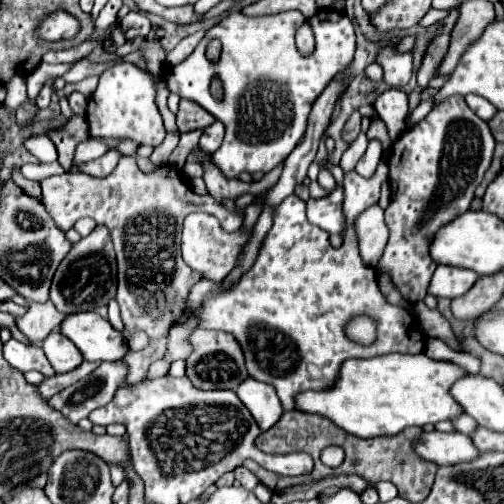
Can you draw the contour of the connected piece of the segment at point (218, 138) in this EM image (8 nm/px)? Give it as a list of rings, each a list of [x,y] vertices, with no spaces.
[[[215,121],[213,125],[205,127],[205,131],[203,131],[201,139],[199,139],[199,145],[201,145],[205,151],[209,151],[209,153],[215,153],[215,151],[219,149],[221,141],[223,141],[223,133],[225,133],[225,127],[223,127],[223,123]]]

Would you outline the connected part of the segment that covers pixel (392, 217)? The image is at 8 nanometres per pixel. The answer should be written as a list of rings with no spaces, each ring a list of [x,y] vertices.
[[[451,95],[437,103],[427,117],[423,117],[417,125],[407,127],[405,133],[393,143],[387,155],[391,203],[385,209],[385,225],[389,227],[389,243],[379,261],[379,269],[391,273],[393,283],[409,303],[425,299],[429,281],[437,269],[437,263],[429,255],[429,243],[441,225],[449,223],[457,215],[463,215],[469,209],[475,189],[491,163],[493,147],[495,139],[487,123],[467,107],[463,95]]]

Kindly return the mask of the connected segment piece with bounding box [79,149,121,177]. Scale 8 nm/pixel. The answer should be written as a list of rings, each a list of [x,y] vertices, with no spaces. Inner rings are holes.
[[[109,149],[103,157],[93,159],[93,161],[87,161],[87,163],[81,163],[79,165],[79,171],[81,173],[87,173],[91,177],[107,177],[115,169],[119,157],[121,157],[121,153],[117,153],[115,149]]]

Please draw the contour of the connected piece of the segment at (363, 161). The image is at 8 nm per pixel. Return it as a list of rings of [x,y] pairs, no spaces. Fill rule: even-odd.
[[[371,141],[367,151],[365,151],[365,155],[359,159],[355,171],[359,175],[363,175],[363,177],[371,177],[375,173],[375,169],[377,169],[379,161],[381,161],[381,143],[379,141]]]

